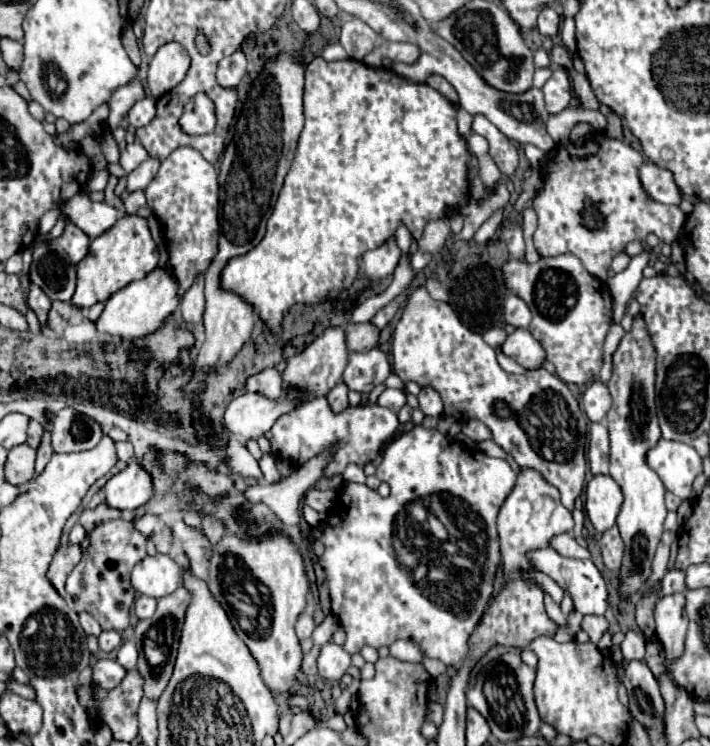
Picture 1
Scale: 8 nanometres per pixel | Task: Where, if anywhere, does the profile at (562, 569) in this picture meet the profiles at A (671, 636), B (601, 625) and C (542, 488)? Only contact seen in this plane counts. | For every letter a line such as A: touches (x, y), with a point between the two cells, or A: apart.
A: apart
B: touches (595, 614)
C: touches (540, 548)

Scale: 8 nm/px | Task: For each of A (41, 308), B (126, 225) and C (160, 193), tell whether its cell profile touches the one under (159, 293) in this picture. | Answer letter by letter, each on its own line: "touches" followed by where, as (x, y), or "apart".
A: apart
B: touches (130, 282)
C: touches (175, 279)

